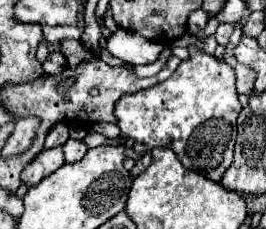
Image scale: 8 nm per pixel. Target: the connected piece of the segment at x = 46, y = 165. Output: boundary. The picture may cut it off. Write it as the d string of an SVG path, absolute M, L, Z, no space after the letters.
M53 147L53 149L45 149L41 151L29 165L25 165L21 179L23 183L29 183L31 187L35 183L39 183L43 177L51 175L53 171L57 171L61 165L65 163L65 155L63 155L63 147Z

